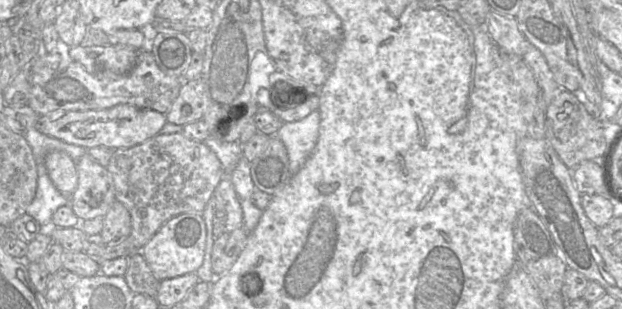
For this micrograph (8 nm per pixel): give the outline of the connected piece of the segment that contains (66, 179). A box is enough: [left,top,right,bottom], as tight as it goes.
[45,151,78,197]

